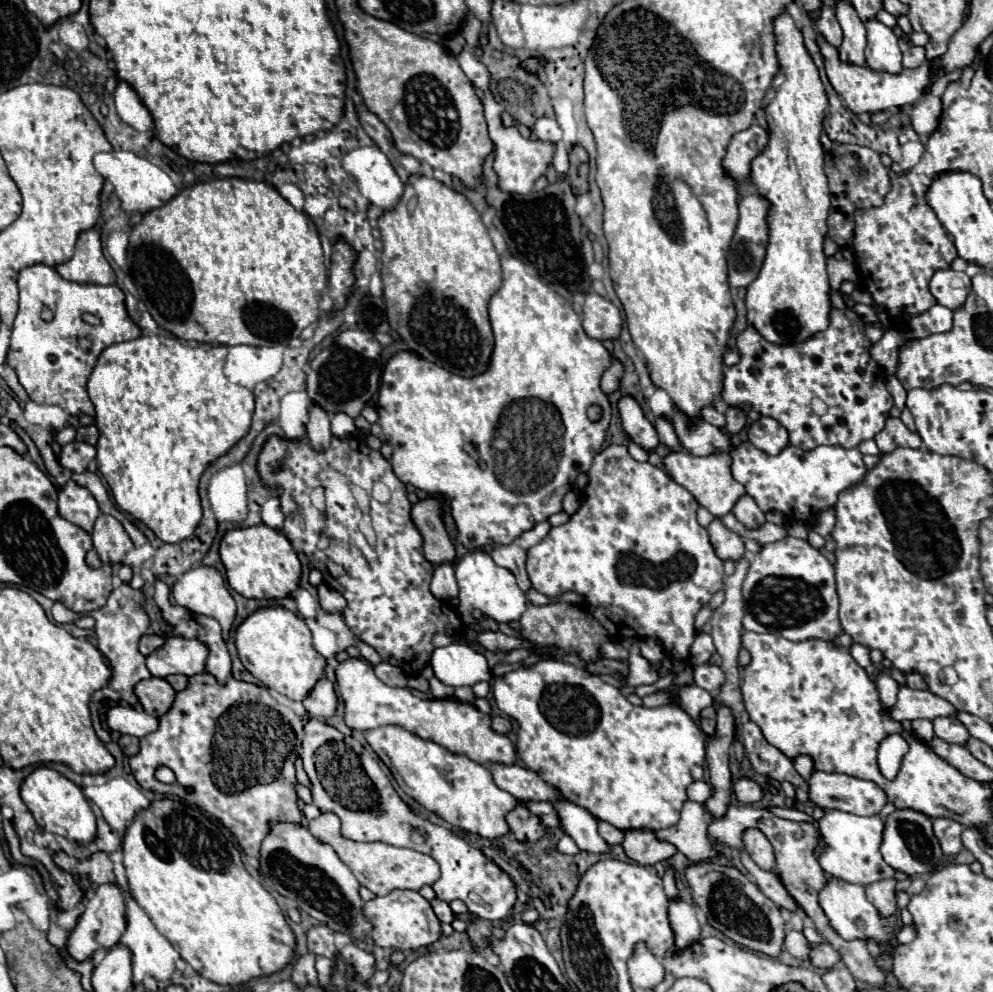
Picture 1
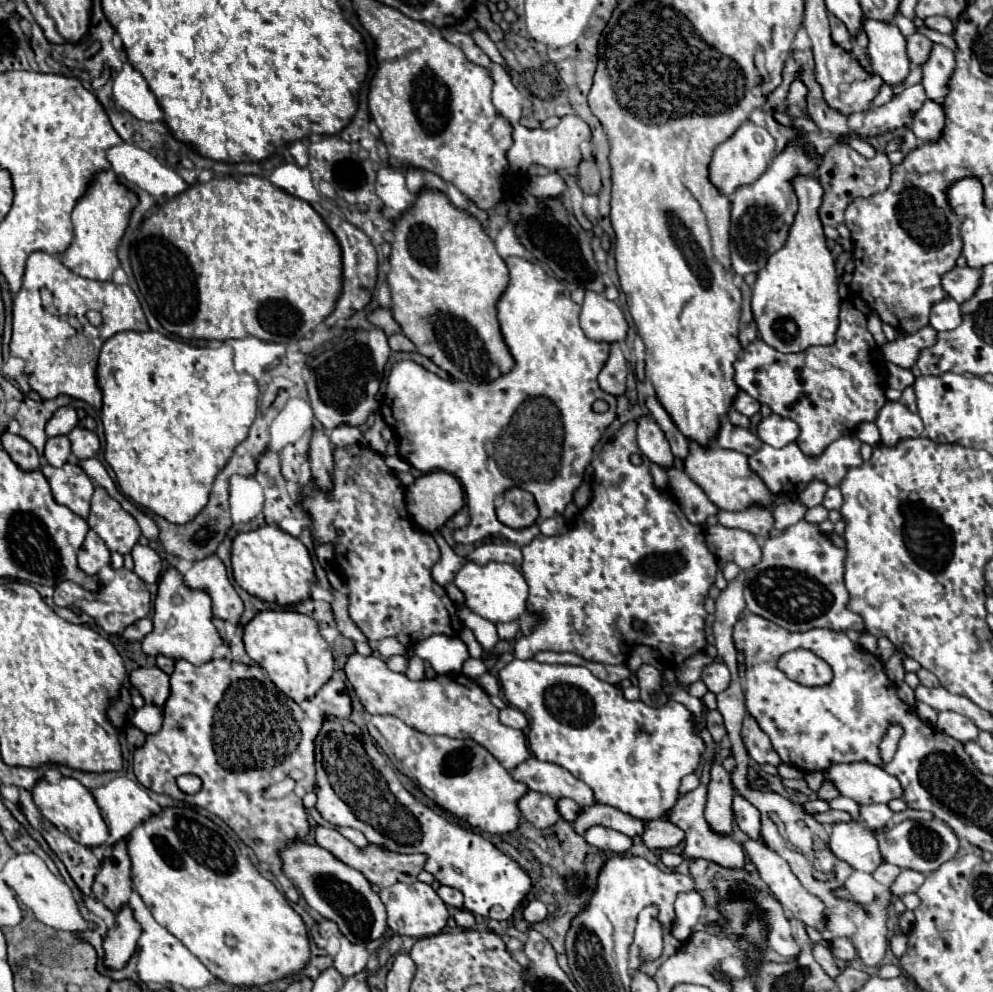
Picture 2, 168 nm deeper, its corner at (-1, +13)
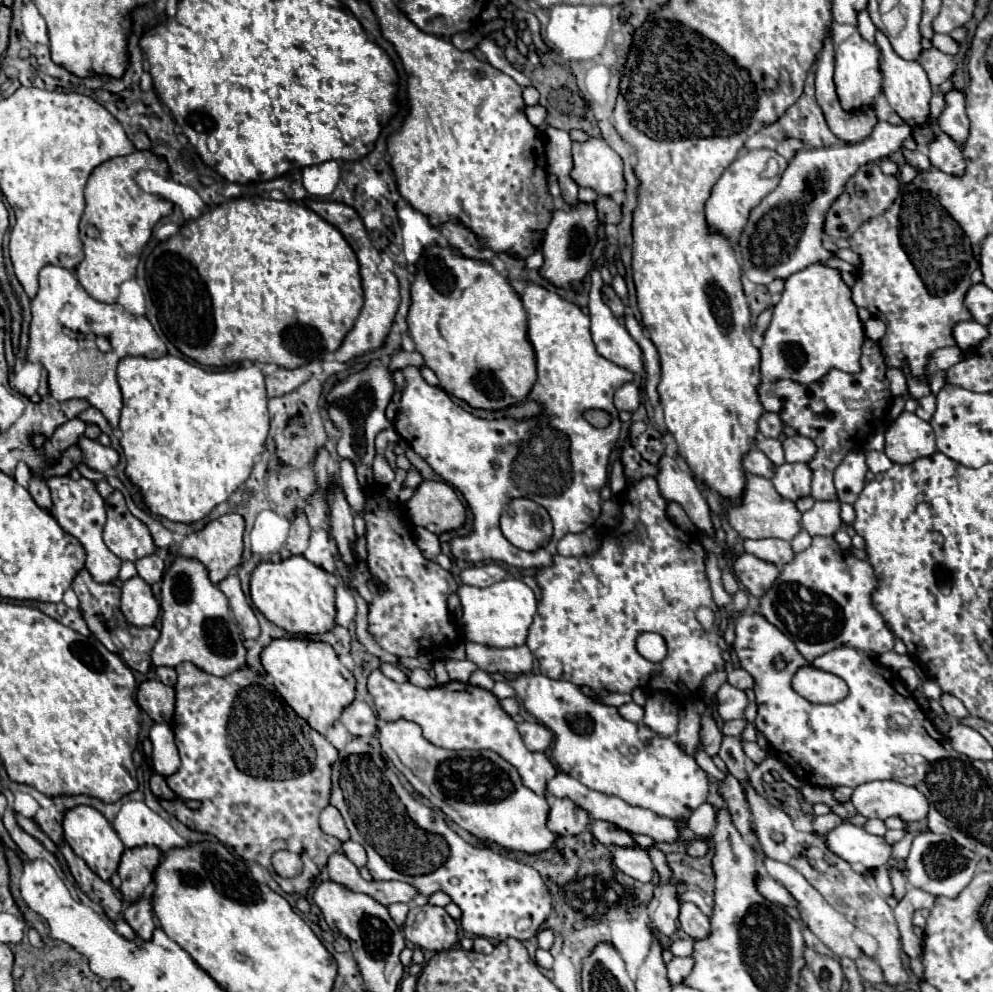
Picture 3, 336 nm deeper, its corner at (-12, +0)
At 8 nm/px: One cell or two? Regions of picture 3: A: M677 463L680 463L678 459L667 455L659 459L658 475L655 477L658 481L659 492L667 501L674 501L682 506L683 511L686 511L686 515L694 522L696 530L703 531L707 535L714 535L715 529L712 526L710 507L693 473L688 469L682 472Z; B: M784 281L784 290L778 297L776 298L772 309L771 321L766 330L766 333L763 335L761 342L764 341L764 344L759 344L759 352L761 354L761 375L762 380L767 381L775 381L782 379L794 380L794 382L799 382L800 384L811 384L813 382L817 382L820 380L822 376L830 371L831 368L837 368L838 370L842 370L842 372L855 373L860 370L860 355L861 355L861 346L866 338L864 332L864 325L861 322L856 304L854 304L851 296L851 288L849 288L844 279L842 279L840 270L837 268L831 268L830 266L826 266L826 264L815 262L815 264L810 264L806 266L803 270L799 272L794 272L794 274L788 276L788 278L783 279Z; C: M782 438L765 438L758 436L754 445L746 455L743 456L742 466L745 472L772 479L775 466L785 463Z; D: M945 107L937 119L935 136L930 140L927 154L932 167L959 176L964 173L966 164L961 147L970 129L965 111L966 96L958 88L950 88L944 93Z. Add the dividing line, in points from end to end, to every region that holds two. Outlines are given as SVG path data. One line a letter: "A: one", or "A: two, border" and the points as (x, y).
A: one
B: one
C: two, border (753, 447), (757, 447), (775, 465)
D: two, border (936, 130), (943, 131), (960, 147)

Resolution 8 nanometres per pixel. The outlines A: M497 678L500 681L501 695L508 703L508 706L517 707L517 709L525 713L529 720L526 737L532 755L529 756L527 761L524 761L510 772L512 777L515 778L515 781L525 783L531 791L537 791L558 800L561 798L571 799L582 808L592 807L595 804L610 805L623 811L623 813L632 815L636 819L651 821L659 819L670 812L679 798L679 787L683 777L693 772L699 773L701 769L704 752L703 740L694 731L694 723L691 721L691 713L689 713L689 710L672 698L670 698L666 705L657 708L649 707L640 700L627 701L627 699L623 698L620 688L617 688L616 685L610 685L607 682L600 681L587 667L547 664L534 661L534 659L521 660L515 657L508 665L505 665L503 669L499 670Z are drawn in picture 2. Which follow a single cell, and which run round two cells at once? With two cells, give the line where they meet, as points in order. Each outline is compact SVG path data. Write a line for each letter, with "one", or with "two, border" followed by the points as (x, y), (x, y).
A: two, border (532, 755), (540, 760), (556, 762), (564, 766), (593, 791), (598, 803)

